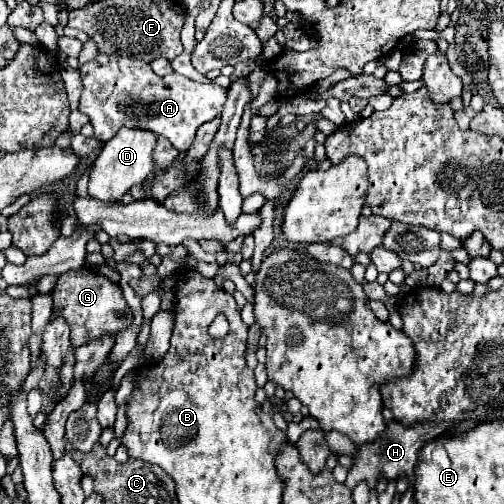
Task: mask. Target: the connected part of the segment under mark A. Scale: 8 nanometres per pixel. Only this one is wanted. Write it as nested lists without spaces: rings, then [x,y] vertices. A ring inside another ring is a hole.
[[[98,54],[78,70],[84,86],[78,110],[90,118],[100,142],[108,142],[122,126],[126,126],[166,136],[176,150],[186,152],[194,142],[198,126],[214,120],[226,102],[226,88],[222,86],[194,82],[180,74],[156,76],[146,62],[132,58]]]

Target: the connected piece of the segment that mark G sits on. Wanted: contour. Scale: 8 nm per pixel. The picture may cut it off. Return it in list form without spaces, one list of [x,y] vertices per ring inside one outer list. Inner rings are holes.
[[[88,268],[62,274],[52,290],[52,298],[54,298],[54,312],[62,314],[72,328],[70,334],[72,346],[82,346],[108,332],[118,334],[132,324],[132,312],[128,310],[128,304],[122,296],[122,288],[104,276],[94,276],[92,270]],[[118,310],[124,310],[128,314],[124,318],[118,318],[116,316]]]

